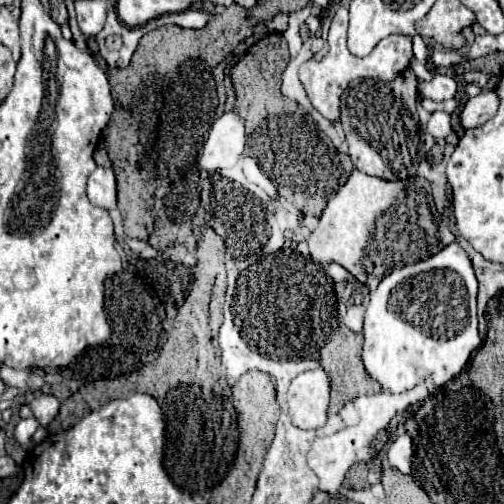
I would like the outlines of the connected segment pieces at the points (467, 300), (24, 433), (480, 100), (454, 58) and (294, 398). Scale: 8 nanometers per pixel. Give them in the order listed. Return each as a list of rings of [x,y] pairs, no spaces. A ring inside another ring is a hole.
[[[458,243],[444,247],[440,253],[406,265],[386,275],[374,293],[370,293],[366,319],[364,319],[364,351],[362,361],[370,377],[374,377],[384,389],[402,393],[412,389],[420,381],[432,377],[438,385],[448,383],[468,363],[472,351],[480,347],[478,317],[476,317],[476,293],[478,281],[472,271],[472,263]]]
[[[30,417],[30,419],[24,419],[24,421],[18,421],[18,425],[16,425],[16,429],[14,429],[14,437],[16,437],[16,441],[18,441],[24,449],[32,449],[32,447],[34,447],[32,435],[36,433],[38,427],[40,427],[40,423],[38,423],[36,417]]]
[[[494,89],[490,91],[482,91],[480,95],[468,99],[466,107],[460,113],[460,121],[464,129],[472,129],[472,127],[480,127],[486,119],[494,117],[494,113],[498,111],[498,93]]]
[[[434,49],[432,55],[430,55],[432,63],[436,67],[442,67],[442,65],[454,65],[454,63],[460,63],[464,61],[464,57],[458,53],[458,51],[440,51],[440,49]]]
[[[322,367],[298,373],[288,389],[288,413],[300,429],[320,429],[326,423],[330,381]]]

